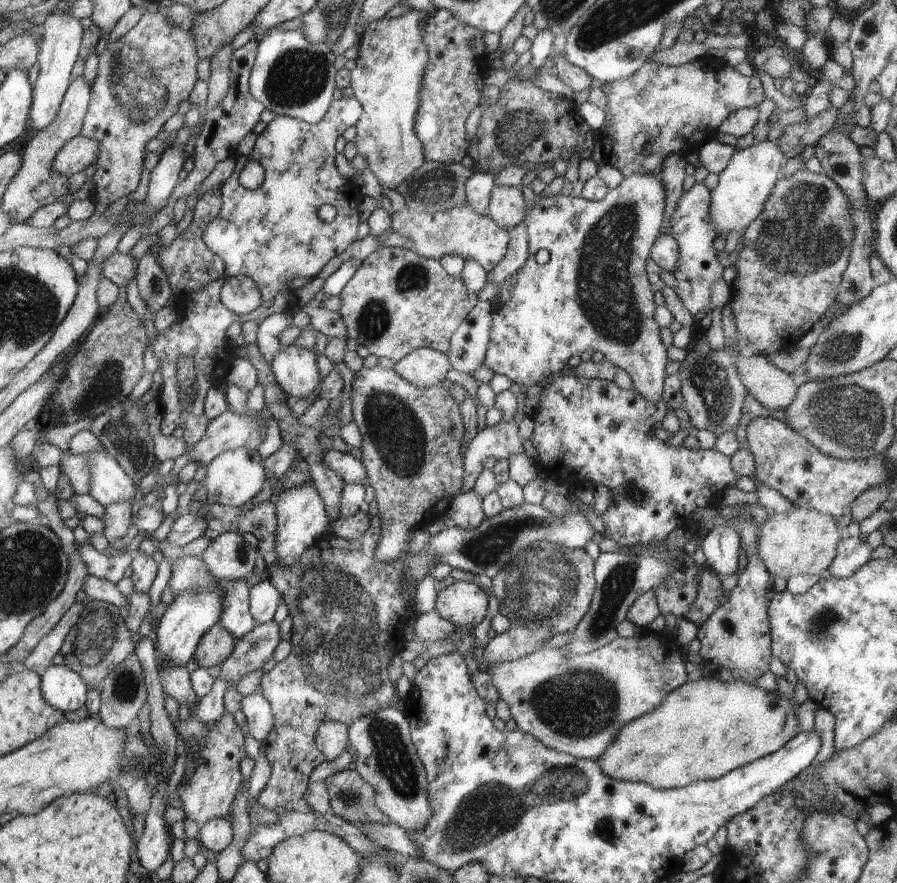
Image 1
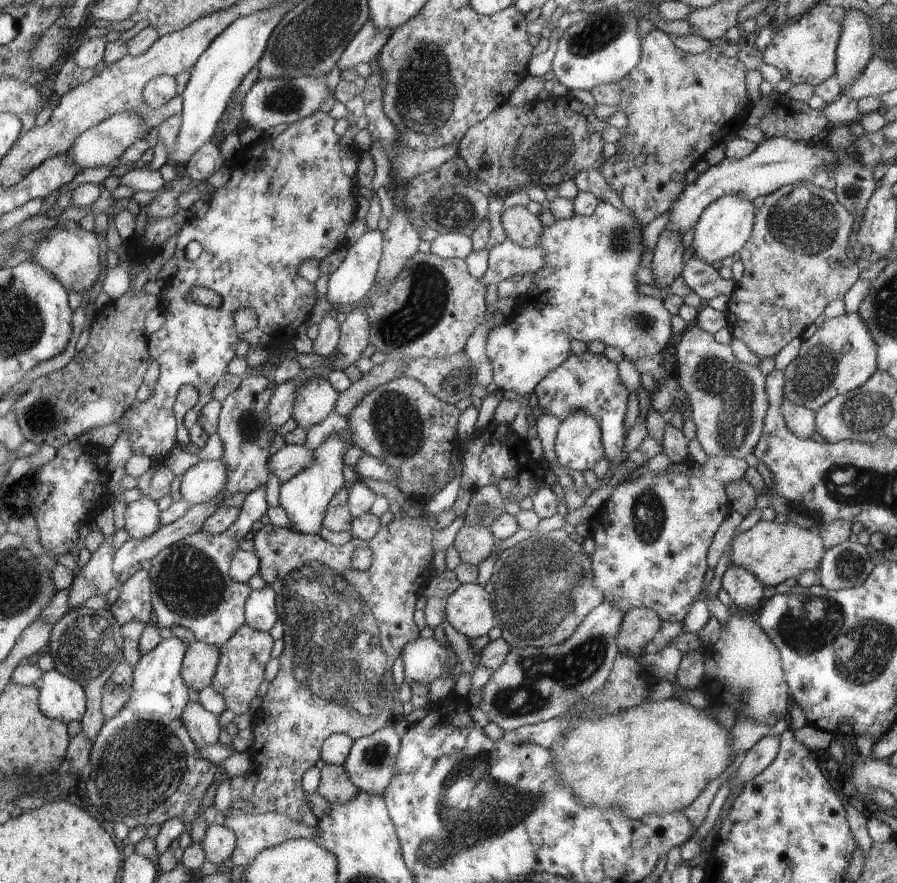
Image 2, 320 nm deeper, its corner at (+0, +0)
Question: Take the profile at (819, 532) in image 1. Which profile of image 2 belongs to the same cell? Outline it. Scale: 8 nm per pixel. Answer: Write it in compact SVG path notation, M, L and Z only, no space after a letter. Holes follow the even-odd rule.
M758 521L752 528L735 535L728 545L729 564L748 569L764 586L778 586L804 571L814 571L826 551L822 537L794 523Z

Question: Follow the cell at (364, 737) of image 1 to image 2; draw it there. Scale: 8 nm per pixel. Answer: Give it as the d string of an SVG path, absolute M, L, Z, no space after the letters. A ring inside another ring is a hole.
M393 725L378 729L372 735L356 739L343 767L346 769L347 777L360 791L384 794L396 774L396 762L398 751L401 750L401 737L398 736Z

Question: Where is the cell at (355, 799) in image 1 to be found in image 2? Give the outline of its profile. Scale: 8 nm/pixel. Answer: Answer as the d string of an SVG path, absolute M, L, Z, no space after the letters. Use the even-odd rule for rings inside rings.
M325 765L321 769L321 779L316 792L329 804L344 804L346 801L352 800L359 791L359 788L356 788L347 777L343 765Z

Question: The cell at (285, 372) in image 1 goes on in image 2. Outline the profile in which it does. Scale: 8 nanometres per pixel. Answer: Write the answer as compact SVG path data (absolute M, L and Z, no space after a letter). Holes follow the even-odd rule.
M327 378L309 379L297 392L292 416L297 426L307 431L326 420L335 410L338 394Z

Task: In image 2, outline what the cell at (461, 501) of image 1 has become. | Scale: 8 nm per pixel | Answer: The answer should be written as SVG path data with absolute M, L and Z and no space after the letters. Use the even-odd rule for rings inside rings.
M464 525L456 535L454 548L458 551L462 563L478 565L493 554L496 538L484 527Z

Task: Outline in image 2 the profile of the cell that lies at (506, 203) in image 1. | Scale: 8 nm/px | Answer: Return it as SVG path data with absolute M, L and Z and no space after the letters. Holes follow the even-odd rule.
M520 206L505 210L501 216L501 223L507 238L527 249L538 246L545 230L538 215Z

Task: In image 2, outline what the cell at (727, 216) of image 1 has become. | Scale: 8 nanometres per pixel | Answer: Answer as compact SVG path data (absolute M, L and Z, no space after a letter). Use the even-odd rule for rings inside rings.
M738 195L721 196L700 216L694 226L694 256L708 264L714 264L740 251L752 234L755 210L750 201Z

